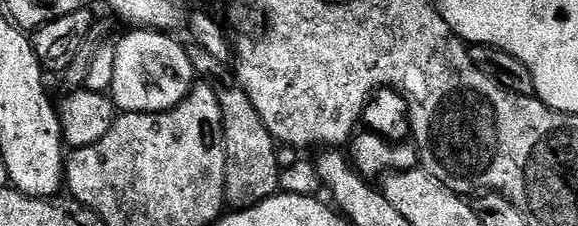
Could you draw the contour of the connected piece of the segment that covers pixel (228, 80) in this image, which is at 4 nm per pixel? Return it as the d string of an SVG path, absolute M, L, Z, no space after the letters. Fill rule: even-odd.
M192 36L180 38L181 45L191 59L194 74L215 91L219 99L219 111L223 115L223 139L225 140L225 200L234 210L249 209L263 203L278 192L281 184L282 162L277 162L278 142L273 140L271 131L263 123L251 95L243 91L234 70L226 62L215 59L207 47L196 44Z

